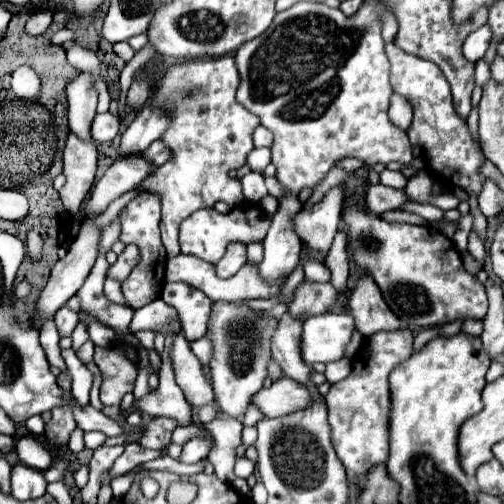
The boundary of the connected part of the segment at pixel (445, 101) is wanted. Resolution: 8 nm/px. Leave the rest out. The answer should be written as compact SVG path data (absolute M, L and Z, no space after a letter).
M385 44L385 52L391 62L393 92L403 96L413 108L413 122L407 130L407 136L413 146L419 146L423 150L429 172L449 190L463 190L467 194L479 196L487 182L487 176L481 174L485 154L481 144L473 140L465 118L455 112L449 84L443 72L433 62L405 54L395 44Z

